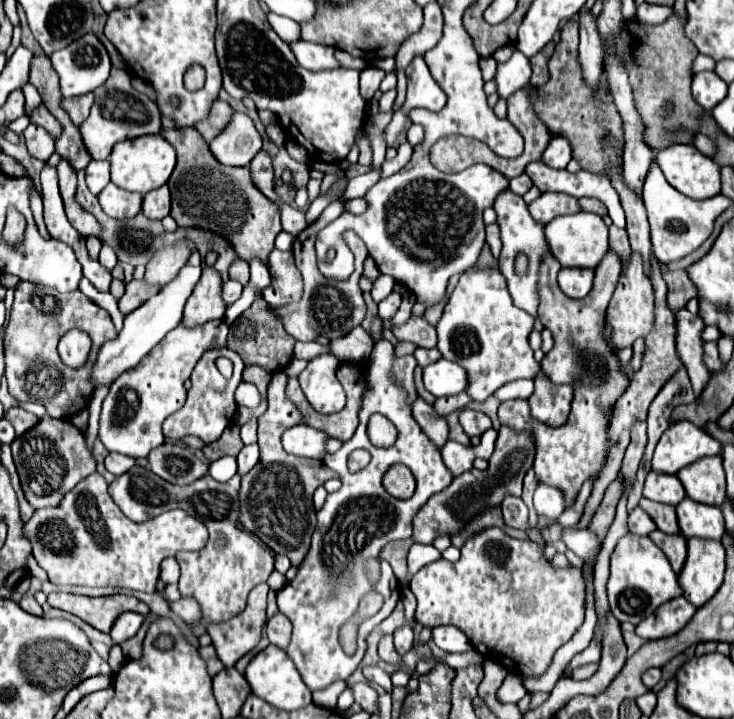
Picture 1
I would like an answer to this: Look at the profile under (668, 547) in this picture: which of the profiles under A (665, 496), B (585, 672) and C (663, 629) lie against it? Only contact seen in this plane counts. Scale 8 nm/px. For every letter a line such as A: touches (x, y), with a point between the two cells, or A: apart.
A: apart
B: apart
C: apart

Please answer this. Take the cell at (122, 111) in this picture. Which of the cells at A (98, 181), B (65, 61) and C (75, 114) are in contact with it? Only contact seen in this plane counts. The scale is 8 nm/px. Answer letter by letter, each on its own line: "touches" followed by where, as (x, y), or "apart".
A: touches (100, 159)
B: touches (102, 83)
C: touches (89, 112)

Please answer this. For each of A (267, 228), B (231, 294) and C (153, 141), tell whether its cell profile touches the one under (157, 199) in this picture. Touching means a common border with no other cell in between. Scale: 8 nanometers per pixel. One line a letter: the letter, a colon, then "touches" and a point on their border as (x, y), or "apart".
A: touches (170, 198)
B: apart
C: touches (154, 189)

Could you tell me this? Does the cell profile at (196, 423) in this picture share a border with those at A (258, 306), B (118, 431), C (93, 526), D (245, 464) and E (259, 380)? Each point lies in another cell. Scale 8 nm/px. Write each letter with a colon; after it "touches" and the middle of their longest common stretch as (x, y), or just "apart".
A: touches (237, 353)
B: touches (171, 414)
C: apart
D: apart
E: touches (241, 373)

